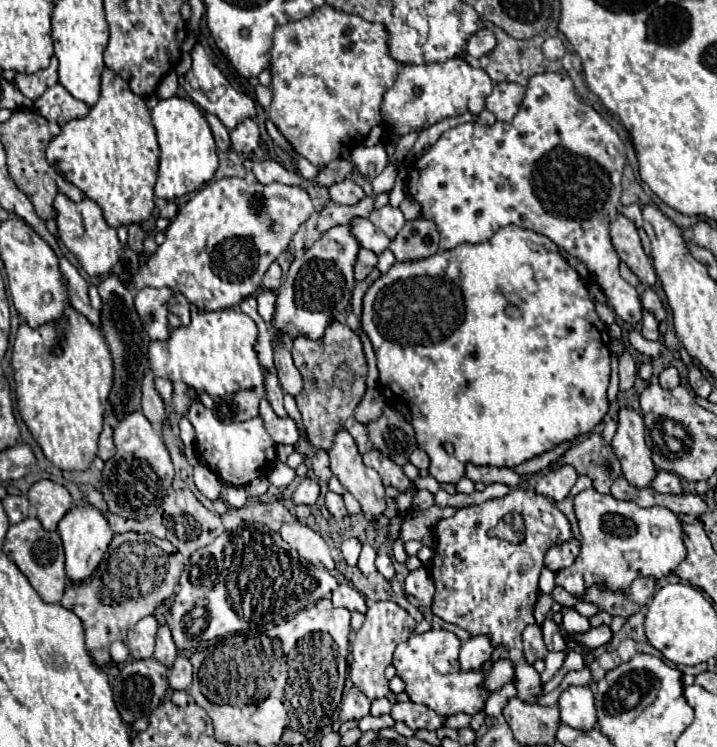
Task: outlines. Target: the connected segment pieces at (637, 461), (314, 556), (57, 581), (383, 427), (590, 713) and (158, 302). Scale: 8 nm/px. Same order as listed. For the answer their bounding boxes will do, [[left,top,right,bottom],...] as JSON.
[[611,407,655,487],[279,523,335,571],[3,517,67,603],[367,409,417,467],[559,687,597,731],[135,289,171,341]]

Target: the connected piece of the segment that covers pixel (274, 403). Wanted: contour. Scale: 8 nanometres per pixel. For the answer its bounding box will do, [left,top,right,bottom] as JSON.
[265,369,287,417]

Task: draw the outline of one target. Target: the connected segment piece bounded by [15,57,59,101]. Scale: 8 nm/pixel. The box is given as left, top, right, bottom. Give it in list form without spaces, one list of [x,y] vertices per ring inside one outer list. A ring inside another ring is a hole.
[[[51,57],[51,65],[47,69],[41,69],[37,73],[17,73],[15,75],[15,85],[19,87],[19,91],[29,97],[29,99],[37,99],[43,95],[43,91],[51,85],[55,85],[59,81],[57,77],[57,57]]]

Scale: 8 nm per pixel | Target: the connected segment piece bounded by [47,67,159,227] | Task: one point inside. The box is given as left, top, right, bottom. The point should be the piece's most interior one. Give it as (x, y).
(111, 154)

